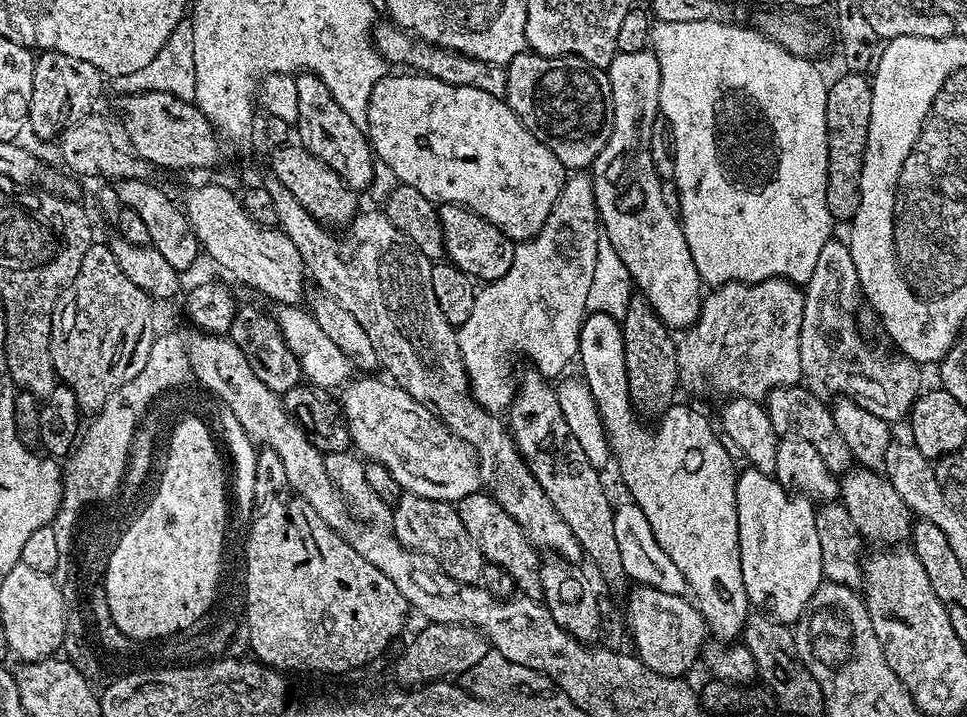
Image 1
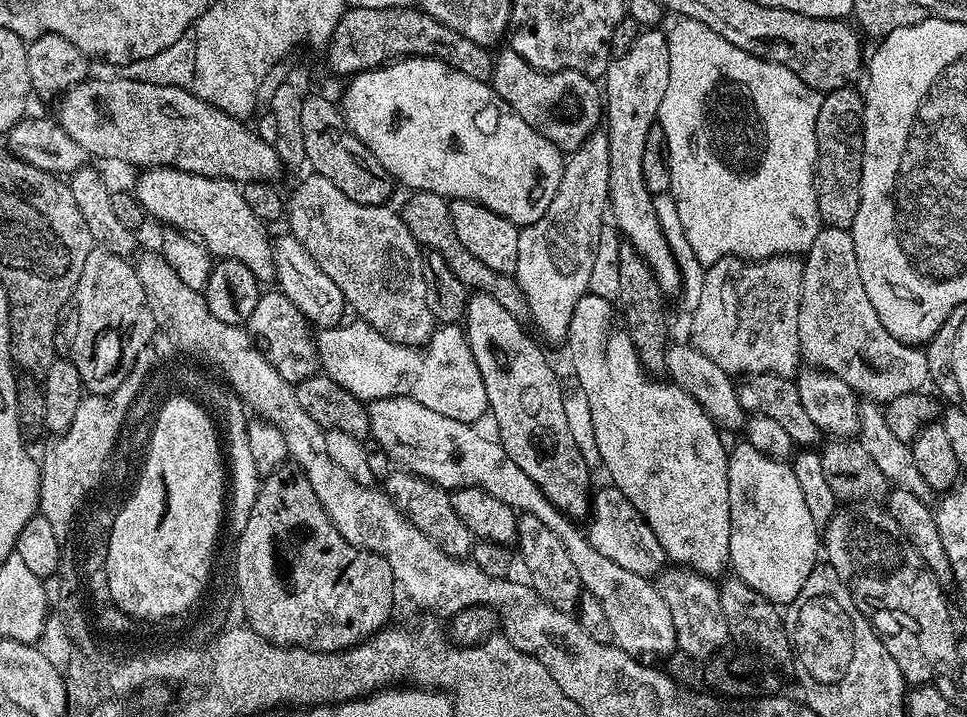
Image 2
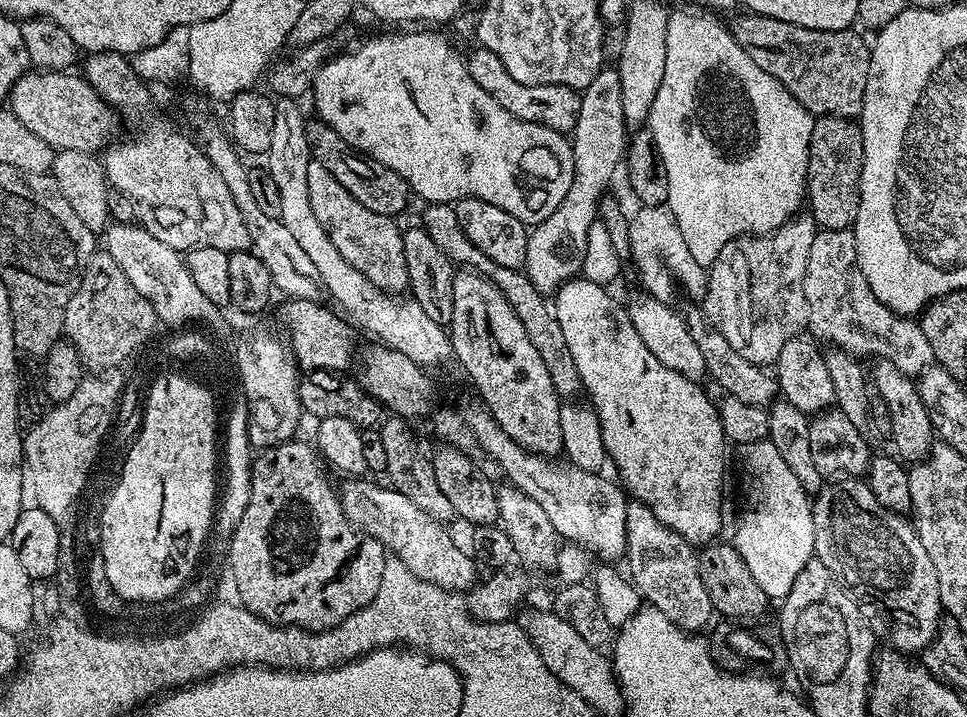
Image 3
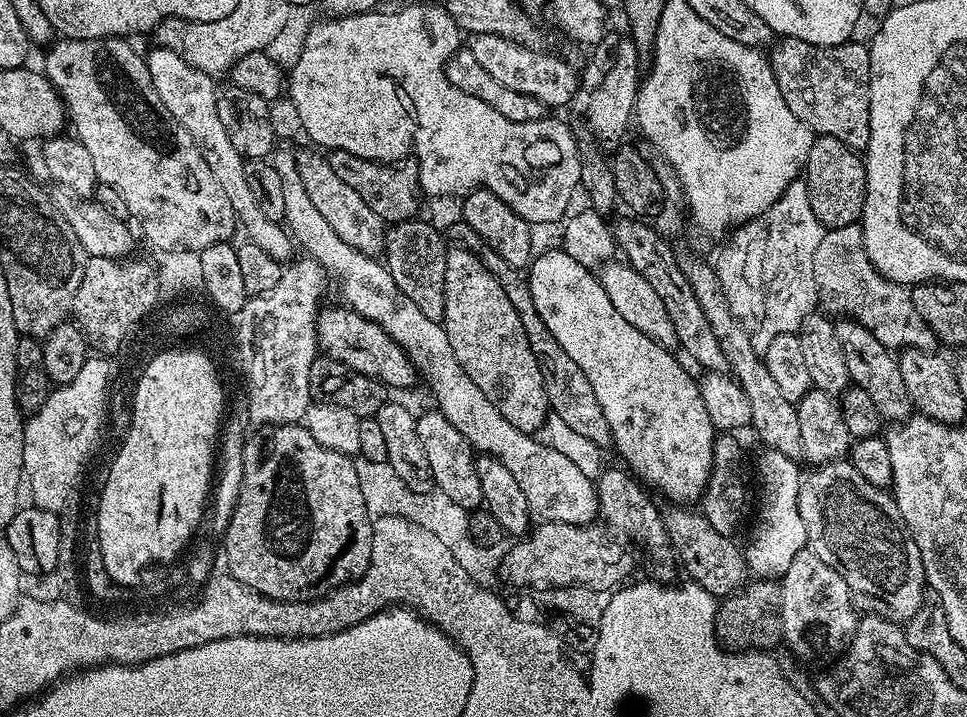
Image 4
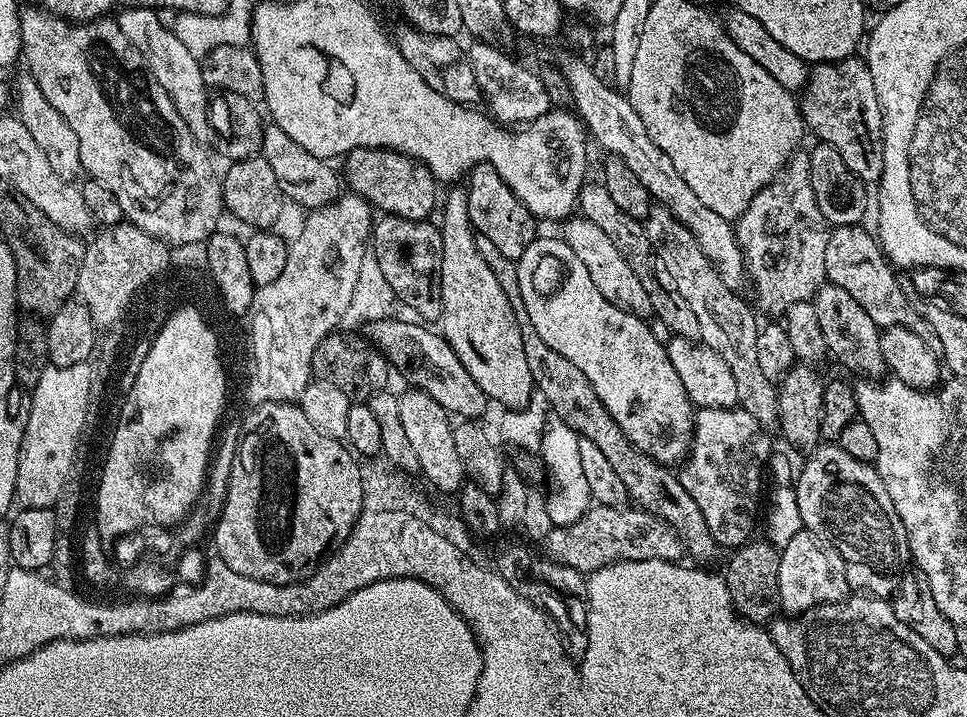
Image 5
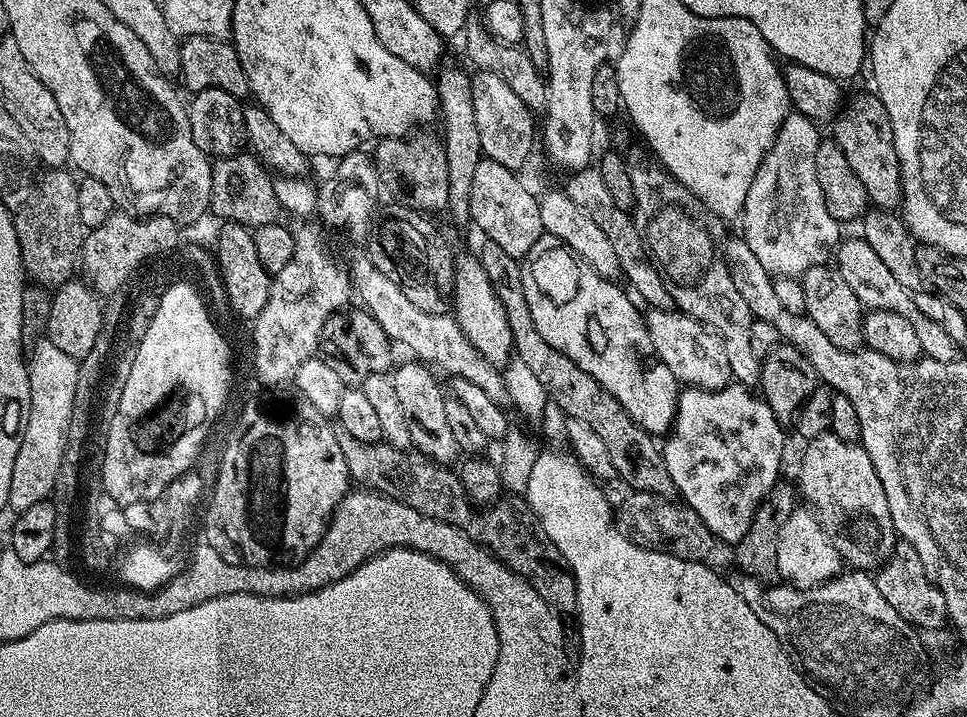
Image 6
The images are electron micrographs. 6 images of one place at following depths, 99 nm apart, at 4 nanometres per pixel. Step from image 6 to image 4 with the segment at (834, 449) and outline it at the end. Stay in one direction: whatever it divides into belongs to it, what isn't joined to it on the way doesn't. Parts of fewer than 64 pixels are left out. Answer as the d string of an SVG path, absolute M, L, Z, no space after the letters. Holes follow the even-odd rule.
M847 459L833 460L831 464L821 464L811 469L812 473L805 475L800 482L800 493L798 494L798 514L802 514L802 522L806 522L806 534L808 535L807 547L814 554L818 554L818 558L822 558L822 562L826 562L834 570L838 570L838 574L846 582L846 586L852 592L853 597L858 598L859 603L865 604L867 611L873 616L881 616L887 620L895 620L897 622L907 622L910 618L914 618L914 614L918 614L918 610L926 603L926 581L924 579L924 567L922 566L922 558L918 546L914 542L914 538L910 534L910 530L906 526L906 522L902 518L902 514L896 505L896 499L892 497L891 491L879 488L878 486L870 486L870 482L866 482L866 478L862 478L862 474L858 474L858 470Z

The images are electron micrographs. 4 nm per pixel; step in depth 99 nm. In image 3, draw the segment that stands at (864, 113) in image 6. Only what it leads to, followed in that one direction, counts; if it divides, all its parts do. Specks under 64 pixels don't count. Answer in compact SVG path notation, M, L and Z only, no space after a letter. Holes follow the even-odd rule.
M756 12L743 15L737 15L737 20L730 24L738 46L742 46L766 74L778 78L813 117L859 117L866 94L866 78L870 74L869 41L864 41L856 30L847 28L806 30L806 26L794 26L794 22L759 16Z

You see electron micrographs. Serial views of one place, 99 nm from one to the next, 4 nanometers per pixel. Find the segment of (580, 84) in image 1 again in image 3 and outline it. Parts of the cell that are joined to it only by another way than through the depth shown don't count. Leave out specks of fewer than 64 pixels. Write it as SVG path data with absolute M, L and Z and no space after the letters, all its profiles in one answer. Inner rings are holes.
M481 46L474 48L473 52L466 56L470 78L474 78L474 82L478 82L478 86L482 86L482 90L486 90L486 94L490 94L490 98L494 98L498 106L502 106L502 110L510 110L510 114L514 114L518 119L529 120L531 124L548 128L554 134L571 133L580 109L579 91L565 85L523 85L510 76L498 55Z

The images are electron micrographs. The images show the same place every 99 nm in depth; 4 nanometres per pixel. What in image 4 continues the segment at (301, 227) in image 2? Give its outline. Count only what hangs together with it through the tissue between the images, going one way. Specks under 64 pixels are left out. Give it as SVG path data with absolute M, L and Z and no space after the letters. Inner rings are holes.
M319 151L316 152L296 152L298 174L302 177L302 187L306 189L310 202L314 202L318 214L330 222L334 234L338 234L346 246L354 246L354 250L367 256L379 257L384 250L386 222L378 218L378 214L374 214L374 210L370 210L370 206L366 206L366 202L362 202L362 198L358 198L358 194L354 194L354 190L350 190L338 174L334 174L334 170L330 170L327 159Z

